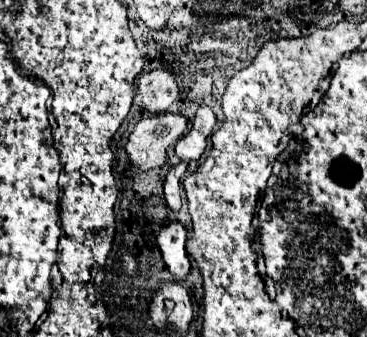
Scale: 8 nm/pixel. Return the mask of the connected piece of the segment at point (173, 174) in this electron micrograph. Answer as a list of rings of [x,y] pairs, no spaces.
[[[180,162],[173,166],[165,178],[165,202],[171,210],[181,208],[181,178],[185,175],[188,162]]]

